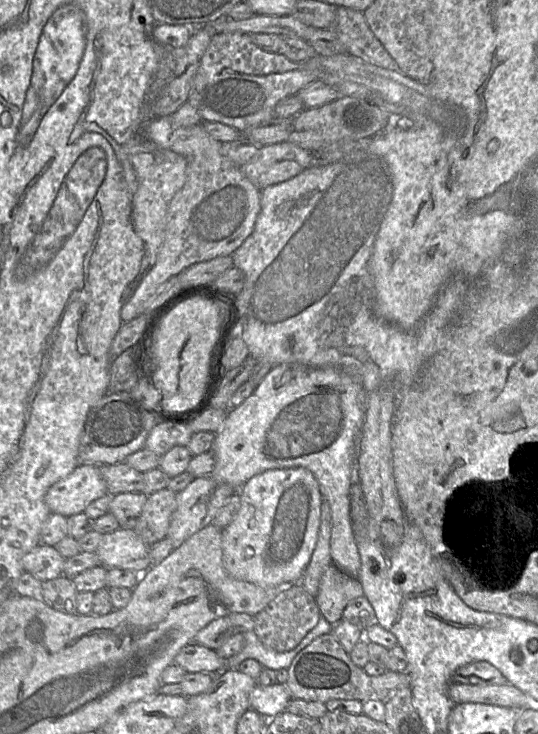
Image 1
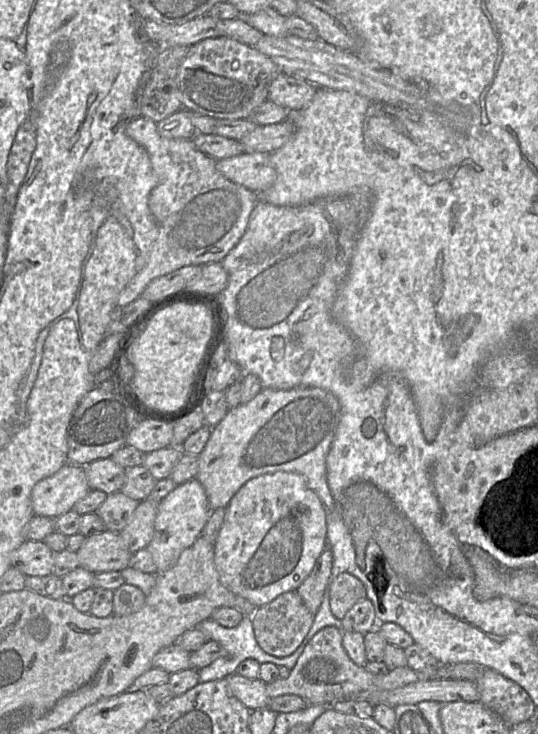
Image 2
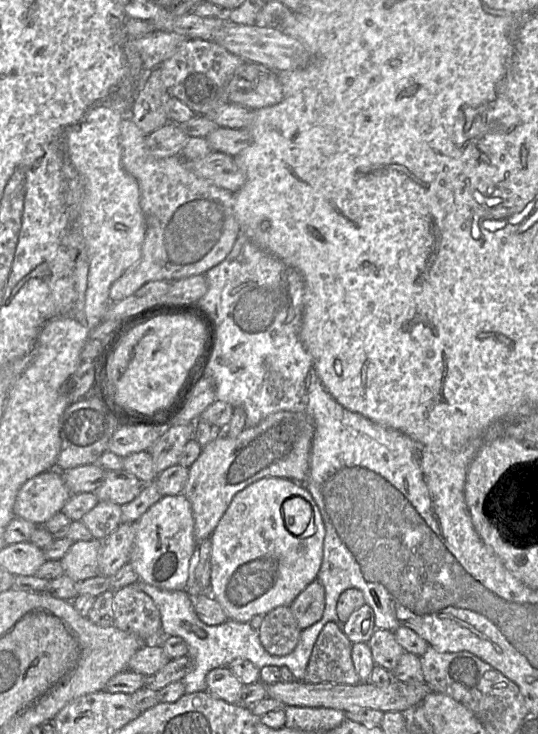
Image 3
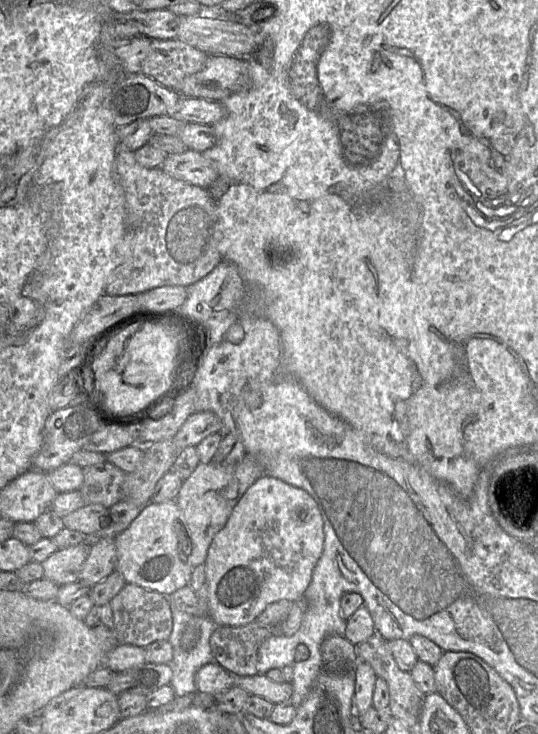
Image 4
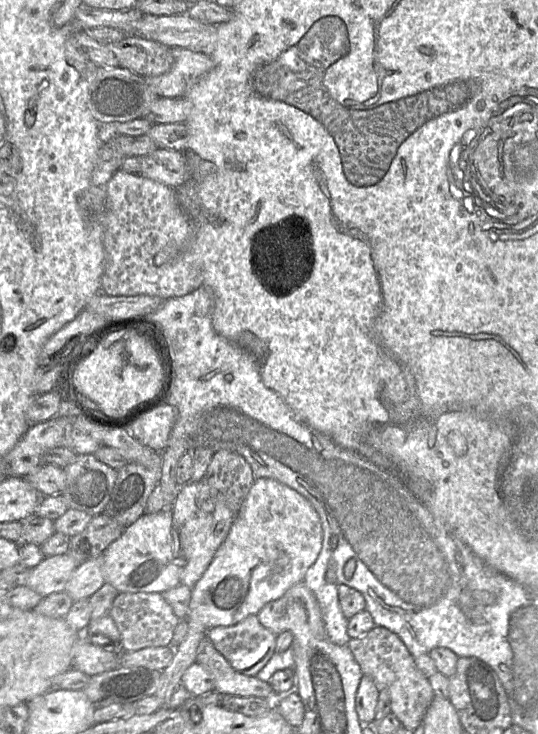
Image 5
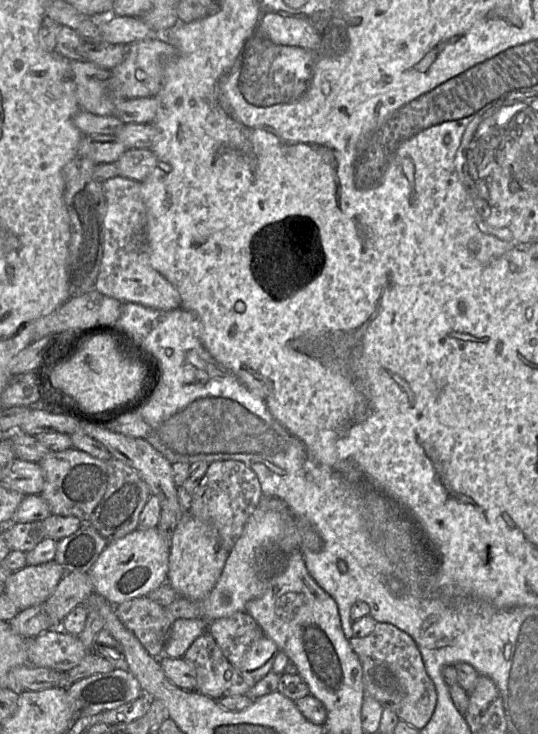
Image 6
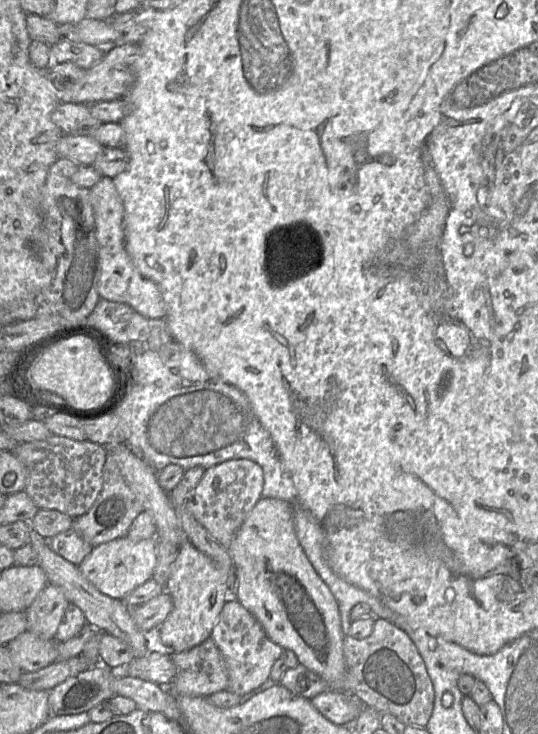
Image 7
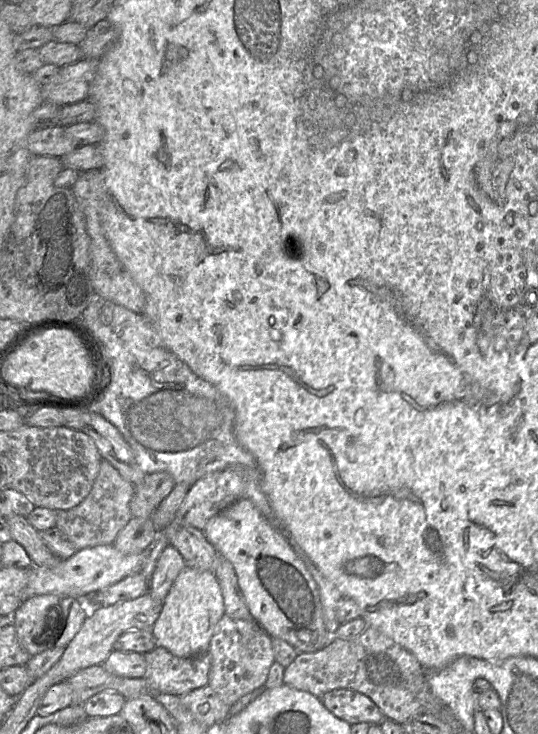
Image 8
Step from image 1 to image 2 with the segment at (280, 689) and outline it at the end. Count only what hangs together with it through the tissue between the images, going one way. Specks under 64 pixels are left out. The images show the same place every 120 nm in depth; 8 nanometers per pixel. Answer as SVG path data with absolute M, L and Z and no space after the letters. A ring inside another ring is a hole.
M237 673L225 678L231 694L250 711L266 708L270 701L266 683L260 679L248 679Z

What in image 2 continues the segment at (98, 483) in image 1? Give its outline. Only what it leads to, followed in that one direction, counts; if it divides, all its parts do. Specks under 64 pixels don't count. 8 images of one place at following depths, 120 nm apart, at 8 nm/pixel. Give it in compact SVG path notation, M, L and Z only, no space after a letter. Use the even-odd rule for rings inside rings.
M65 464L53 475L37 482L31 492L34 514L56 519L73 509L75 503L91 490L86 477L85 467L79 464Z

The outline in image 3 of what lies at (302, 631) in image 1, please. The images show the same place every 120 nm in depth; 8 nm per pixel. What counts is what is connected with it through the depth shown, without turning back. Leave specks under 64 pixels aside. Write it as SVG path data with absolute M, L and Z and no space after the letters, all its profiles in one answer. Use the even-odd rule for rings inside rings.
M278 606L265 614L258 630L260 642L273 656L286 656L296 648L301 629L290 606Z

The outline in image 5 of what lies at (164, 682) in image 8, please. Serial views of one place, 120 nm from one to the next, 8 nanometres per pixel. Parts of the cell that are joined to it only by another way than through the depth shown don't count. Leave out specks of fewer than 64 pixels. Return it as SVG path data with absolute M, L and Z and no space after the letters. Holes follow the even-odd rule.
M207 636L198 645L196 663L202 665L212 676L214 691L225 696L259 697L269 700L275 700L277 696L270 682L236 671L215 649Z

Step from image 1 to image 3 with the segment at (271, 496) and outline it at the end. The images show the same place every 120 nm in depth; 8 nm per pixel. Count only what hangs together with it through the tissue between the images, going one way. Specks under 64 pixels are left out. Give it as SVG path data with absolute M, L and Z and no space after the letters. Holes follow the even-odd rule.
M264 477L261 478L241 491L239 491L232 499L227 510L221 517L217 526L215 527L210 540L211 540L211 578L210 578L210 592L209 594L215 598L216 601L222 606L229 620L239 621L239 622L250 622L251 619L257 614L266 614L278 606L289 606L298 594L306 588L313 580L317 578L318 572L323 561L323 545L325 537L325 525L320 512L320 509L303 483L294 481L292 479L282 478L282 477ZM301 497L307 500L311 504L313 511L313 521L315 523L315 532L308 537L301 537L289 532L285 526L283 505L291 498Z

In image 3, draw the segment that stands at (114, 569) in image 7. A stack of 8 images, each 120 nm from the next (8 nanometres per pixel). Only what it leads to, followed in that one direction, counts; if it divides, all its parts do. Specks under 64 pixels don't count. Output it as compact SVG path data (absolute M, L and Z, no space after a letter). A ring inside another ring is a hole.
M183 493L162 496L135 522L135 540L129 563L139 580L166 590L183 590L197 547L190 502Z

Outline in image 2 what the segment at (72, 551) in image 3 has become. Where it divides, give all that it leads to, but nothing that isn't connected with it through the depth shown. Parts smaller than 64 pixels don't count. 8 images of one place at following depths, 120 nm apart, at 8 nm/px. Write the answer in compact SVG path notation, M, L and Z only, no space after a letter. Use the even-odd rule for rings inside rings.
M110 530L85 537L76 554L79 567L92 573L121 571L130 566L133 555L119 532Z

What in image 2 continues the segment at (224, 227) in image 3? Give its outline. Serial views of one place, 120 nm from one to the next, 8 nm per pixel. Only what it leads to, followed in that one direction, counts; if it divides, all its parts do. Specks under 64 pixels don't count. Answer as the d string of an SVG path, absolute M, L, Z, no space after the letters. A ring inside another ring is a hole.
M147 117L131 120L126 127L126 133L146 149L157 175L157 185L149 196L149 207L158 224L158 237L144 267L121 291L117 306L127 305L140 297L145 287L156 277L188 265L203 266L222 261L244 235L258 200L257 193L232 182L220 173L216 160L198 150L192 139L164 138L158 132L157 123Z

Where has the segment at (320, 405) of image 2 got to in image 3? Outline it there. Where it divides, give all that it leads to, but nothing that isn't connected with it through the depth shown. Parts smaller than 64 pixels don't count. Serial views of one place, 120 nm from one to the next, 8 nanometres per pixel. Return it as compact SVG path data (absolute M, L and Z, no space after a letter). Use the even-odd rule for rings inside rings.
M280 411L274 414L269 415L265 419L263 419L258 425L254 427L246 427L239 435L235 437L229 437L225 434L221 434L218 438L208 443L206 446L202 448L202 451L199 457L195 460L195 462L189 468L189 477L186 482L186 485L183 489L183 494L190 502L193 518L194 518L194 537L196 539L197 546L203 540L210 538L215 527L220 521L221 517L227 510L230 505L233 497L242 489L250 485L251 483L264 478L264 477L282 477L287 479L292 479L294 481L305 483L308 479L310 472L310 455L311 455L311 447L313 436L315 432L315 425L312 418L304 412L290 412L290 411Z

